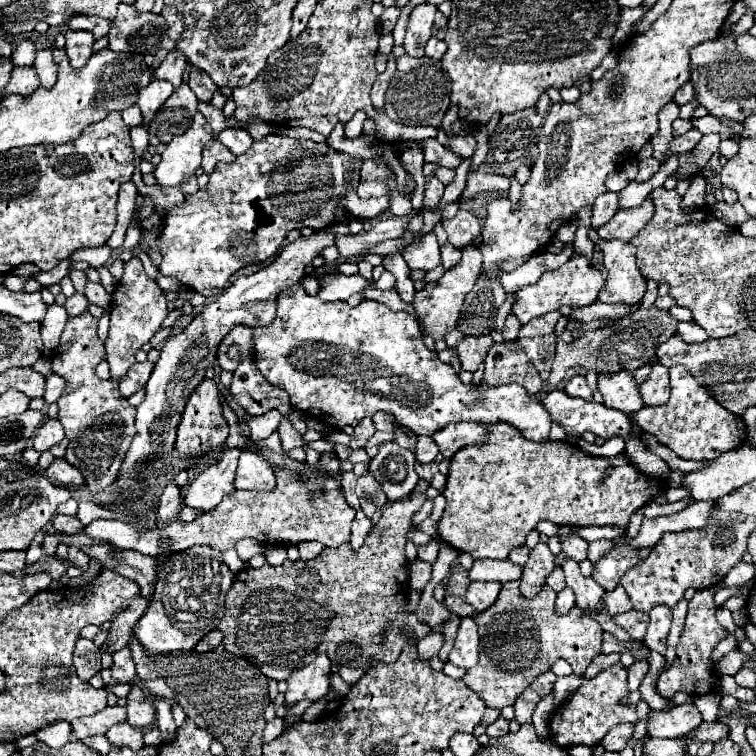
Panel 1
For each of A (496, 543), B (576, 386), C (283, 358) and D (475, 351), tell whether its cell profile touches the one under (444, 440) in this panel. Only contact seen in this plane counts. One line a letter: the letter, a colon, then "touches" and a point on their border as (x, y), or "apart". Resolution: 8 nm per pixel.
A: touches (473, 443)
B: apart
C: touches (458, 422)
D: apart

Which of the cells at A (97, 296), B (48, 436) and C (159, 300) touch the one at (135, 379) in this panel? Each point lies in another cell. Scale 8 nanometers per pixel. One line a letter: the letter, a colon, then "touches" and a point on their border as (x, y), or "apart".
A: apart
B: apart
C: touches (126, 372)

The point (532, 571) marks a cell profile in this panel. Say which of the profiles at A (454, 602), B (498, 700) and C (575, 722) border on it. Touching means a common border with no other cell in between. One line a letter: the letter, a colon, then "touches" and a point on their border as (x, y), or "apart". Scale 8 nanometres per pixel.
A: apart
B: touches (527, 597)
C: apart

